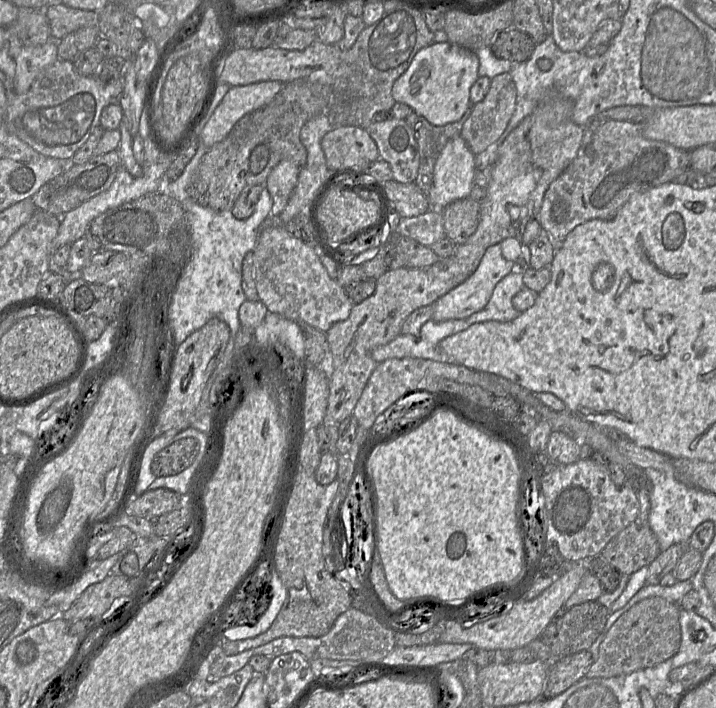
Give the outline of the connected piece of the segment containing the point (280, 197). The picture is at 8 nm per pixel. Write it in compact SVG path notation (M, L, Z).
M283 160L269 174L265 187L272 198L271 217L279 218L296 187L298 168L293 162Z

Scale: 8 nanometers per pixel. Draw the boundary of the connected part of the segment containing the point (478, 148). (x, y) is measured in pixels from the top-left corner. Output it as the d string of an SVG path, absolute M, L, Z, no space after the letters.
M502 73L491 79L490 89L484 99L470 108L462 116L461 137L467 146L478 155L503 135L516 107L516 87L509 73Z

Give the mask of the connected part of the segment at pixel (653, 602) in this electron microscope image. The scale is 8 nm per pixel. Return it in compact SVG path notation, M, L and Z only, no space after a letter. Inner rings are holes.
M661 597L639 601L621 615L605 634L598 658L586 674L587 678L612 678L654 667L673 657L680 649L680 607Z

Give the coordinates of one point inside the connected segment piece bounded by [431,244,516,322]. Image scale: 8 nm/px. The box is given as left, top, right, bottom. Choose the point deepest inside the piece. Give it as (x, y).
(471, 296)

